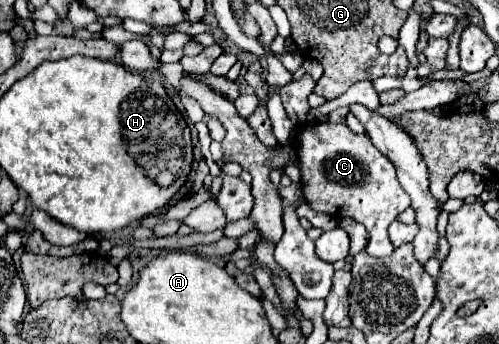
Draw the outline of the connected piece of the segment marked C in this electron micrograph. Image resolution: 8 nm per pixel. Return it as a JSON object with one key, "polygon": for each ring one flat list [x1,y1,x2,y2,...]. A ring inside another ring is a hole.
{"polygon":[[322,122,304,126,298,132,300,166,302,166,302,192,308,206,316,212,336,214,338,218,354,218,370,232,366,250,376,256,388,256,394,246,388,240,388,226,400,212,410,206,410,196,402,190,394,164,376,150,366,134,354,134,344,122]]}

